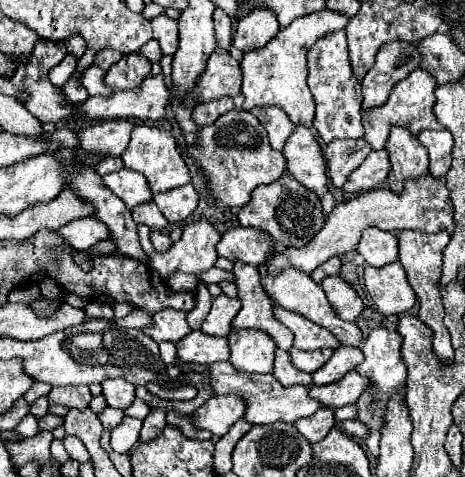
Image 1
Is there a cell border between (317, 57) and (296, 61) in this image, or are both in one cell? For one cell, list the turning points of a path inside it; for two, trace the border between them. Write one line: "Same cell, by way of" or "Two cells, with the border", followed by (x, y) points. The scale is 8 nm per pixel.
Two cells, with the border (313, 129), (315, 102), (307, 85), (307, 55), (310, 48), (317, 41), (324, 39), (328, 34), (344, 30)

